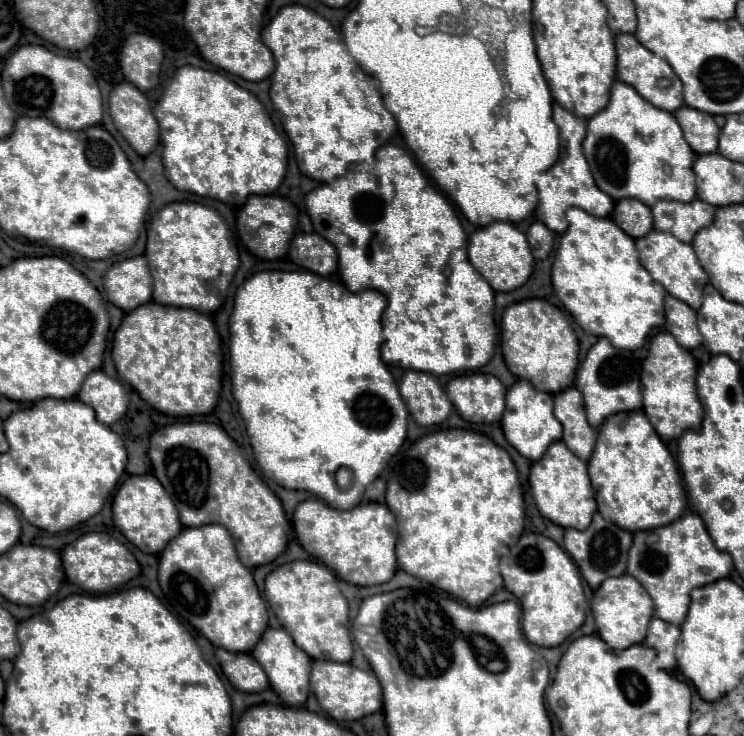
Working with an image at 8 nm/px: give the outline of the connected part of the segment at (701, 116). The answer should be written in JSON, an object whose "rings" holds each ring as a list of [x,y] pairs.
{"rings":[[[684,105],[674,113],[674,117],[680,123],[684,139],[694,149],[694,153],[702,155],[702,153],[714,153],[718,149],[720,129],[712,115]]]}

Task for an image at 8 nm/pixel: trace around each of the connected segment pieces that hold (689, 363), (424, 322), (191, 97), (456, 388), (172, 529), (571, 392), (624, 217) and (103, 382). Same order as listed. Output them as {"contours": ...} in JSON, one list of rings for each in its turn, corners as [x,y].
{"contours":[[[[658,333],[650,341],[648,357],[642,363],[642,397],[644,397],[644,413],[648,415],[652,427],[656,427],[656,433],[664,439],[678,439],[684,431],[700,429],[700,419],[704,417],[702,403],[696,395],[696,371],[698,361],[692,357],[692,353],[676,343],[672,335]]],[[[386,144],[377,150],[375,159],[374,165],[354,165],[344,177],[306,195],[314,231],[336,247],[340,279],[348,291],[376,289],[386,295],[388,305],[382,321],[384,363],[398,363],[402,369],[432,375],[476,371],[490,361],[499,328],[494,320],[494,291],[468,263],[466,233],[456,211],[406,149]]],[[[192,65],[180,67],[166,87],[162,99],[156,103],[154,117],[160,123],[164,175],[180,191],[190,191],[218,199],[232,207],[242,207],[248,195],[272,195],[286,175],[288,147],[274,129],[264,105],[250,91],[238,87],[218,71],[198,69]]],[[[466,373],[454,377],[446,395],[460,413],[462,419],[470,423],[496,423],[504,413],[504,385],[486,373]]],[[[130,475],[114,495],[112,515],[116,527],[124,533],[124,537],[140,551],[150,555],[158,555],[166,543],[182,531],[176,505],[164,487],[160,487],[160,481],[154,475]]],[[[568,387],[560,395],[554,395],[554,415],[564,427],[562,441],[566,447],[576,457],[588,461],[596,443],[596,429],[592,429],[586,421],[584,401],[576,387]]],[[[620,199],[614,207],[612,221],[634,239],[640,239],[652,231],[652,211],[638,199]]],[[[92,371],[80,393],[78,399],[88,403],[96,411],[96,419],[104,425],[112,425],[124,417],[128,411],[128,397],[120,381],[108,377],[104,371]]]]}

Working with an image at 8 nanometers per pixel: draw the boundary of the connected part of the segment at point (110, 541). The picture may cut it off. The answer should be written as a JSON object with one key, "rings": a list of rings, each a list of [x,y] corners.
{"rings":[[[88,533],[66,545],[62,551],[62,565],[66,571],[66,579],[76,587],[90,593],[108,593],[140,573],[140,565],[136,557],[114,537],[108,533]]]}

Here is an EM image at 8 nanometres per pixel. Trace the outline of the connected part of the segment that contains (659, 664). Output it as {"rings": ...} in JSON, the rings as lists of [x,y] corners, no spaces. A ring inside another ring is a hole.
{"rings":[[[652,619],[644,645],[656,651],[654,667],[662,671],[672,671],[676,667],[676,645],[680,641],[680,627],[666,623],[662,619]]]}

